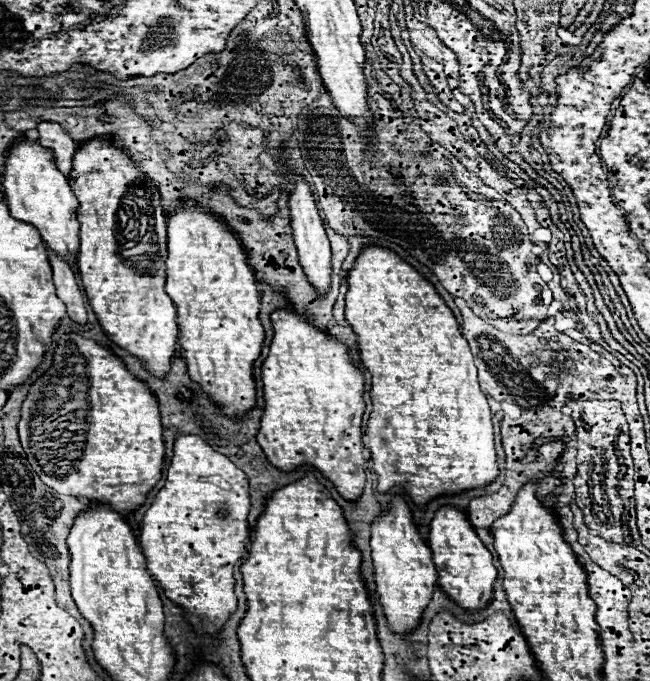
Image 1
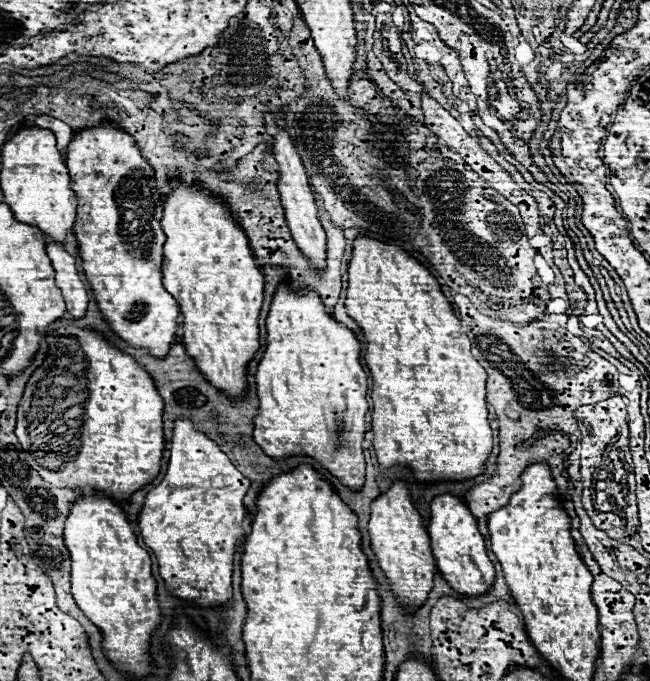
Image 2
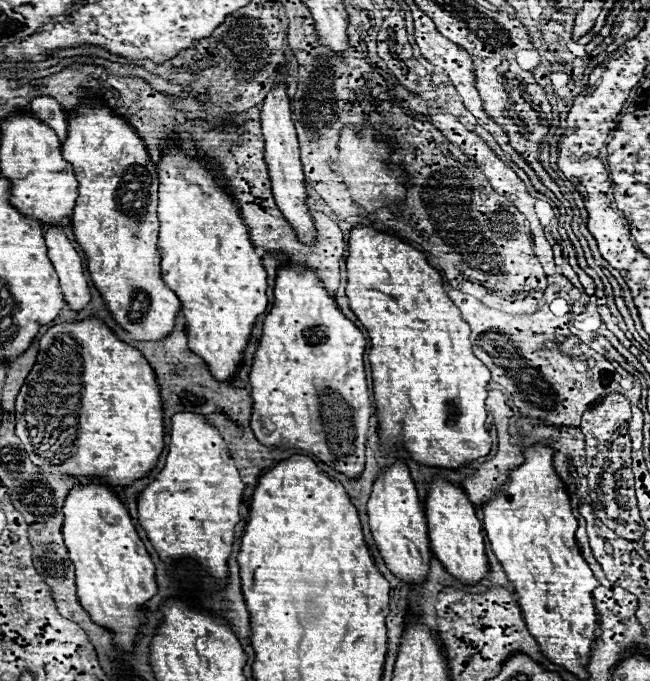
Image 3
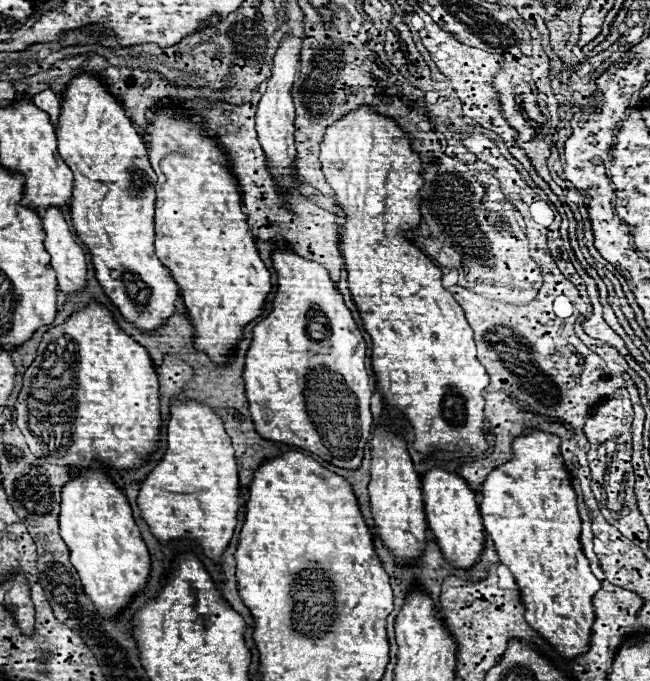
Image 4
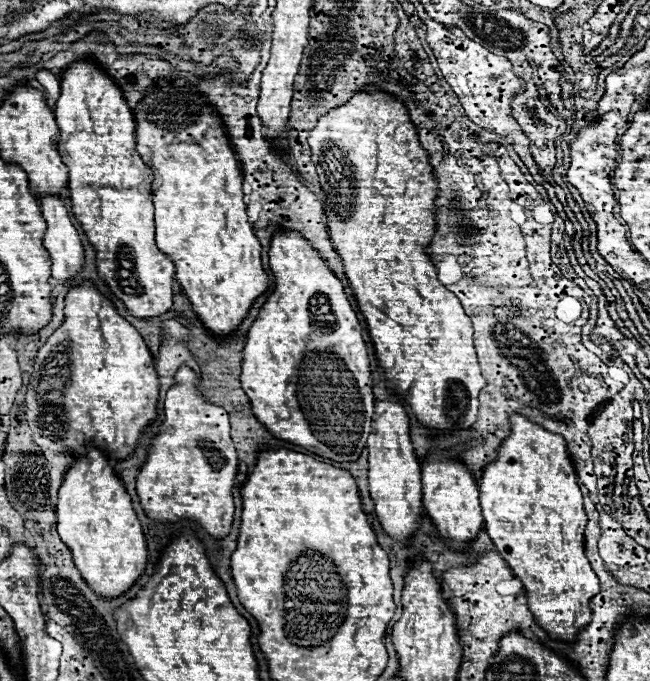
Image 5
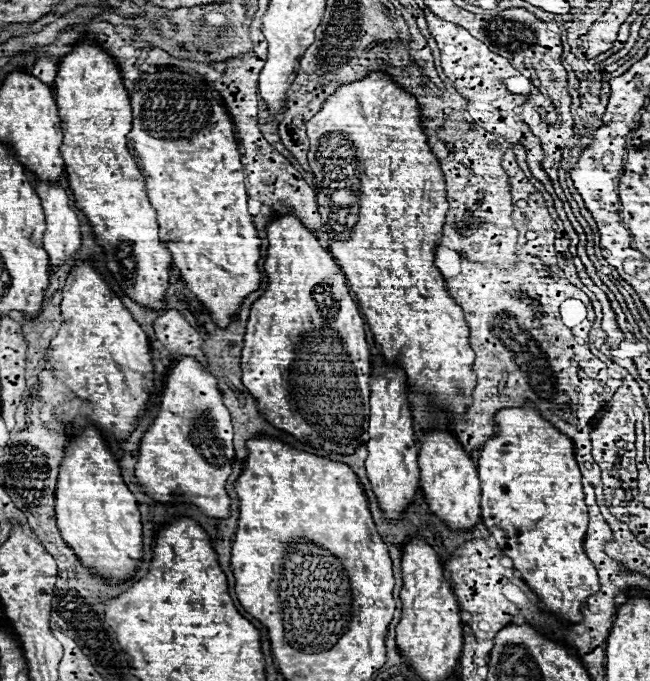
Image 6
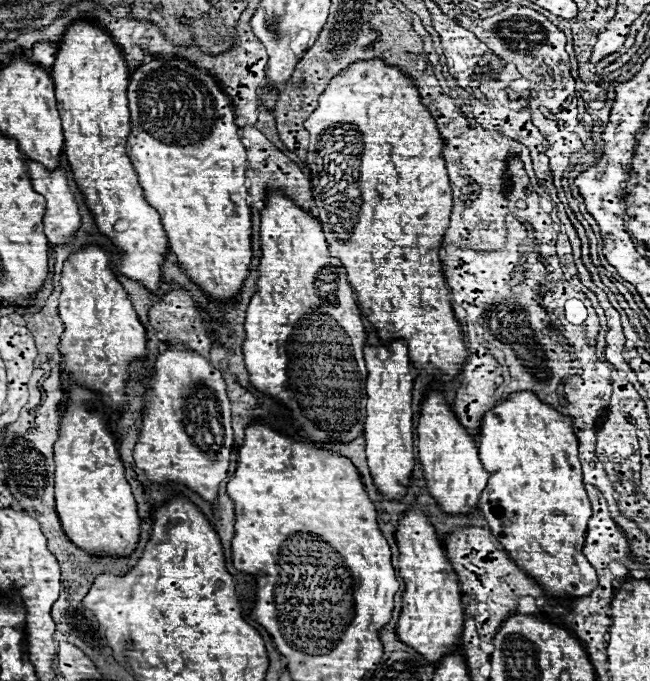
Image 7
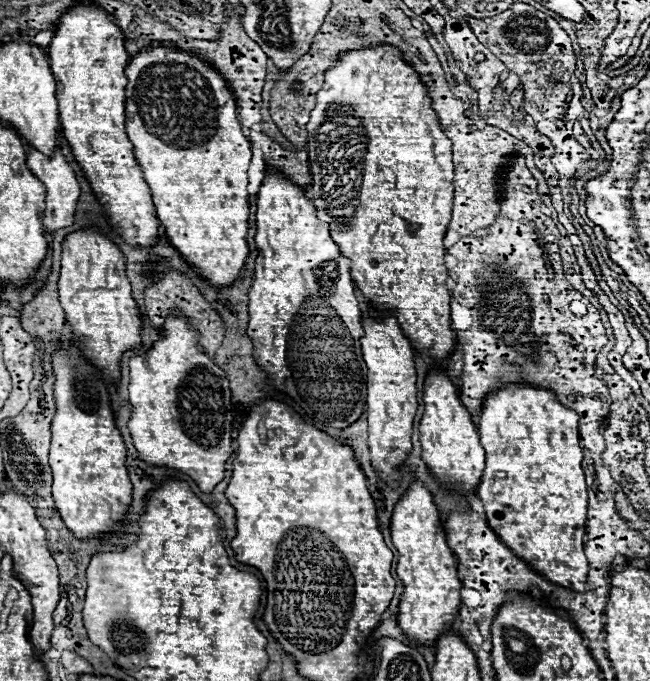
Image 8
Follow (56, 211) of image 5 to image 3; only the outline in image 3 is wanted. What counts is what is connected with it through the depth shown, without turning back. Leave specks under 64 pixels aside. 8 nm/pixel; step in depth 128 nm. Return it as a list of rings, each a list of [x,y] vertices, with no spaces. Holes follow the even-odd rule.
[[[46,226],[48,256],[60,276],[60,288],[72,310],[82,310],[90,302],[82,258],[66,238],[62,226]]]

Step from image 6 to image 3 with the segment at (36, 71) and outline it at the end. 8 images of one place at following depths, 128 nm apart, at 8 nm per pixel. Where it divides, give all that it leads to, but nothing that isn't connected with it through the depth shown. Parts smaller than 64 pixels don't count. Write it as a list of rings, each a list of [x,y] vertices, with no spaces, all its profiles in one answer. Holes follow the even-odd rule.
[[[36,96],[30,102],[30,110],[40,120],[44,120],[58,134],[60,140],[66,138],[66,114],[64,114],[60,104],[52,96]]]

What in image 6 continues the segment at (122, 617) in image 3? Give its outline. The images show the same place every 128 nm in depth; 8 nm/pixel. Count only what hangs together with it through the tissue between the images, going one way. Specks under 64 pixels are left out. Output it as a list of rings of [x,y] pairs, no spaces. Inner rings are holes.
[[[94,426],[84,428],[80,436],[72,436],[64,446],[64,456],[60,462],[60,474],[56,484],[56,518],[64,542],[68,542],[68,546],[76,552],[76,556],[80,556],[80,562],[98,576],[104,576],[110,584],[130,578],[134,570],[140,566],[142,522],[140,522],[138,504],[134,494],[128,490],[128,486],[122,480],[116,458],[106,448],[102,434]]]

